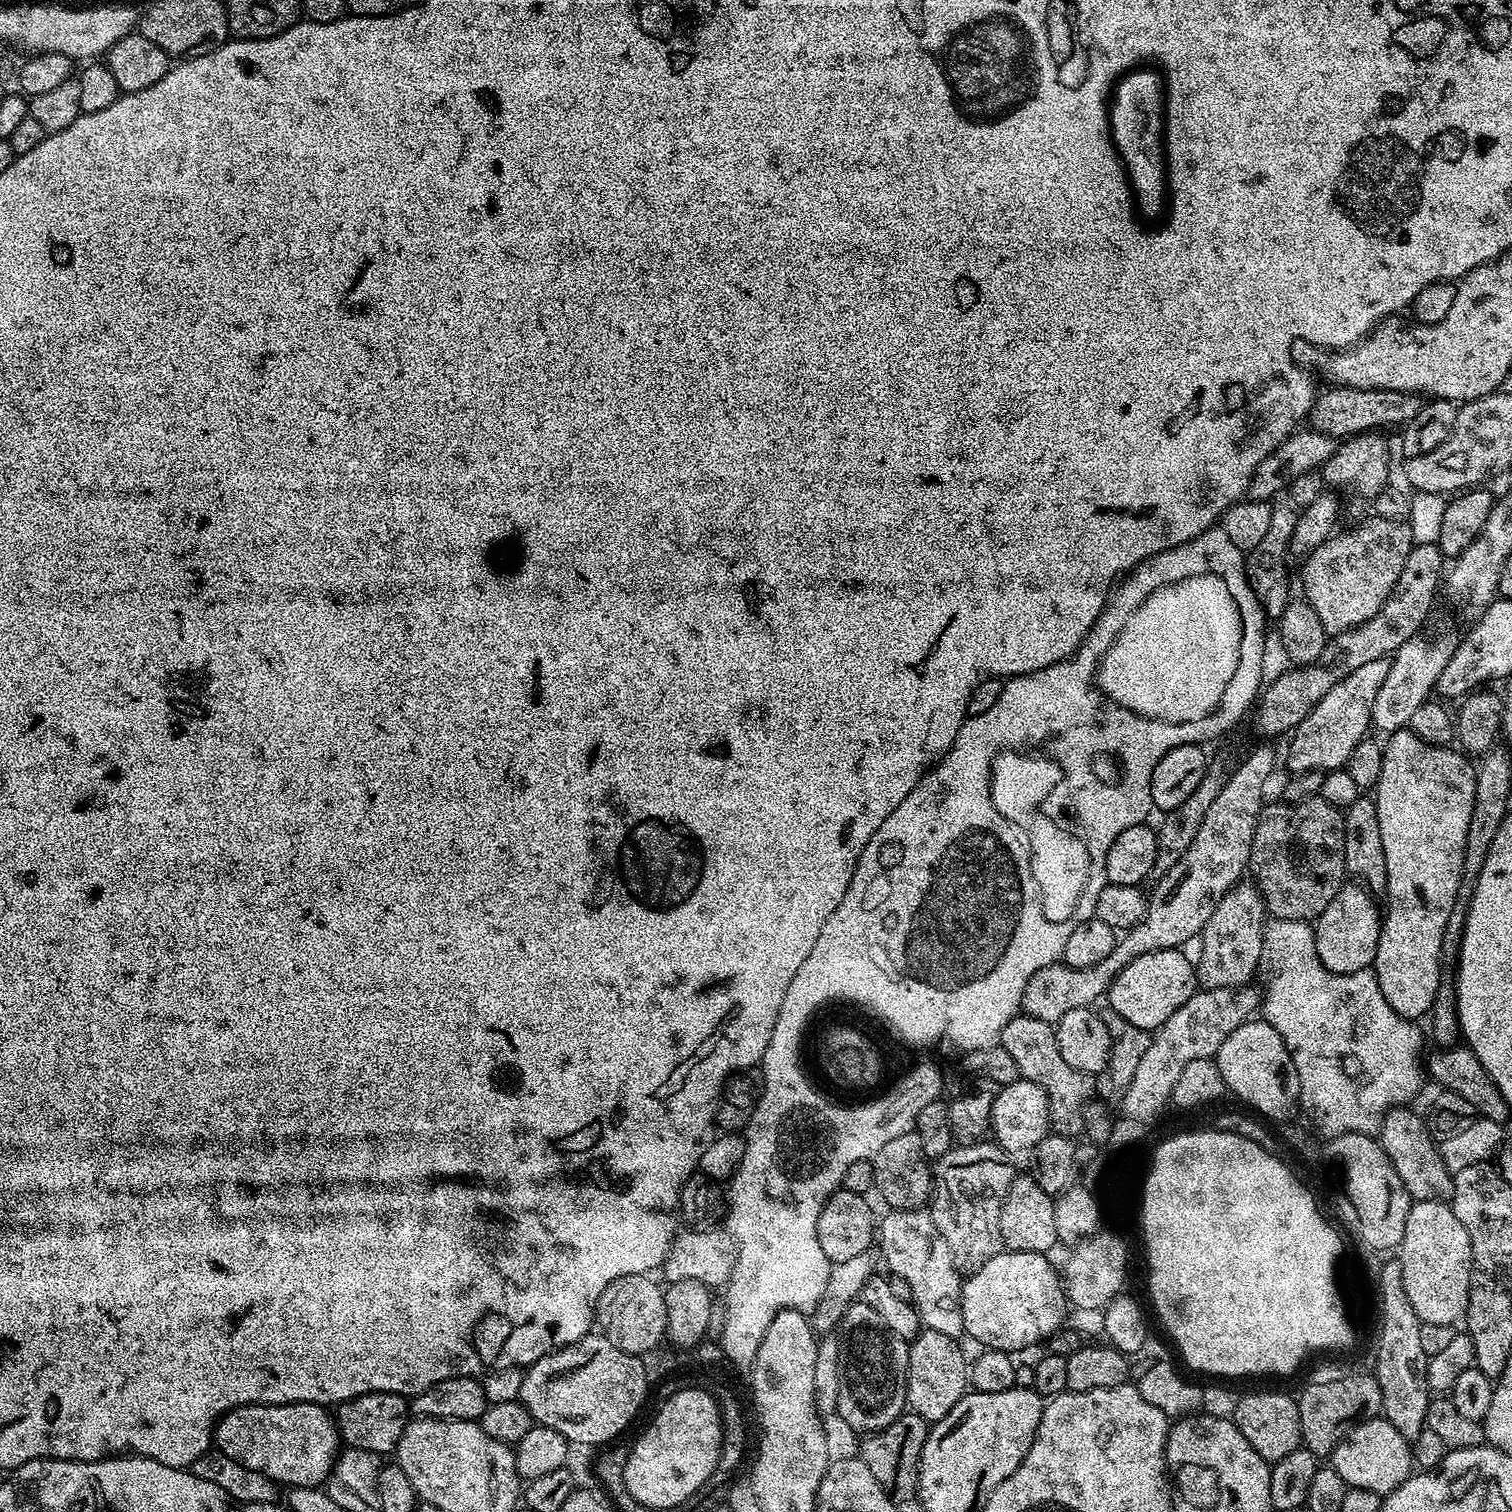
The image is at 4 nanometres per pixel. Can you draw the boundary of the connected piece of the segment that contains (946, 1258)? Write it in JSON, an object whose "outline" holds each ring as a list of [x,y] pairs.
{"outline":[[[902,1208],[885,1213],[878,1220],[878,1248],[880,1244],[880,1252],[888,1263],[887,1271],[909,1284],[911,1301],[916,1305],[916,1312],[924,1328],[938,1330],[938,1334],[953,1338],[963,1337],[965,1331],[960,1309],[961,1273],[956,1267],[950,1246],[946,1246],[946,1238],[942,1238],[942,1234],[938,1234],[938,1226],[934,1226],[931,1211]]]}

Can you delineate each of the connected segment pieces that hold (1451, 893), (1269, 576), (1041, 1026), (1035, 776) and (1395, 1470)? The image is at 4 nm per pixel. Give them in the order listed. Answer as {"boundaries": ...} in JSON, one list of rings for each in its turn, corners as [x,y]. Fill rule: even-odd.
{"boundaries":[[[[1401,730],[1391,733],[1383,745],[1382,774],[1378,778],[1374,789],[1374,799],[1378,810],[1378,830],[1382,830],[1382,850],[1386,854],[1386,874],[1388,875],[1388,912],[1383,913],[1380,922],[1380,937],[1376,943],[1376,959],[1374,971],[1376,981],[1382,990],[1382,998],[1390,1002],[1390,1010],[1398,1014],[1403,1020],[1419,1021],[1419,1016],[1427,1017],[1432,1010],[1432,1003],[1438,994],[1442,983],[1440,977],[1440,960],[1444,951],[1444,931],[1446,922],[1460,900],[1460,881],[1464,879],[1464,847],[1466,846],[1466,830],[1470,830],[1470,813],[1474,810],[1474,786],[1476,785],[1476,768],[1473,761],[1463,751],[1452,746],[1440,747],[1436,744],[1427,744],[1411,730]]],[[[1285,490],[1274,494],[1270,505],[1270,526],[1267,527],[1263,539],[1258,545],[1246,552],[1244,558],[1244,573],[1248,579],[1250,590],[1256,596],[1256,603],[1264,608],[1265,617],[1269,621],[1276,622],[1290,601],[1288,595],[1288,560],[1290,561],[1290,538],[1294,534],[1294,526],[1298,526],[1300,508],[1296,500],[1291,496],[1291,491]]],[[[1017,1014],[1002,1026],[999,1047],[1014,1058],[1021,1077],[1030,1082],[1038,1082],[1042,1090],[1046,1090],[1046,1098],[1050,1102],[1050,1128],[1057,1136],[1076,1138],[1084,1131],[1084,1107],[1093,1099],[1096,1088],[1093,1073],[1074,1070],[1062,1059],[1062,1050],[1058,1050],[1058,1042],[1053,1025],[1042,1018]]],[[[1003,749],[992,760],[992,772],[989,776],[991,802],[1002,816],[1017,824],[1024,831],[1025,837],[1030,840],[1031,868],[1034,881],[1039,888],[1040,900],[1048,900],[1044,892],[1052,892],[1056,900],[1060,900],[1060,896],[1076,896],[1076,892],[1083,887],[1080,880],[1086,880],[1089,874],[1087,864],[1080,864],[1080,860],[1087,860],[1089,854],[1087,843],[1039,811],[1046,798],[1059,785],[1062,786],[1063,782],[1063,769],[1049,757],[1015,749]]],[[[1377,1418],[1361,1420],[1345,1436],[1332,1451],[1330,1467],[1338,1470],[1350,1488],[1374,1490],[1387,1494],[1402,1486],[1409,1476],[1413,1475],[1412,1445],[1409,1440],[1389,1420]]]]}

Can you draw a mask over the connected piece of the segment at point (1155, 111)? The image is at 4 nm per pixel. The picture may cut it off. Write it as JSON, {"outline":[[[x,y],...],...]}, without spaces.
{"outline":[[[1132,70],[1116,81],[1114,99],[1110,104],[1108,122],[1112,143],[1123,146],[1129,140],[1132,148],[1119,149],[1120,159],[1128,173],[1128,183],[1132,190],[1135,207],[1139,215],[1156,216],[1166,208],[1166,152],[1163,147],[1144,148],[1147,144],[1165,143],[1166,89],[1161,73]]]}

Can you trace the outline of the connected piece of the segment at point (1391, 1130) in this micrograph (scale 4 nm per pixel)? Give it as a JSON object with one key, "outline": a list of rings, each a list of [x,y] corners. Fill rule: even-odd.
{"outline":[[[1397,1106],[1384,1113],[1378,1133],[1380,1145],[1390,1158],[1402,1186],[1413,1201],[1434,1200],[1441,1195],[1440,1187],[1445,1187],[1450,1173],[1440,1158],[1440,1150],[1434,1133],[1428,1127],[1427,1119],[1412,1109],[1412,1106]]]}

